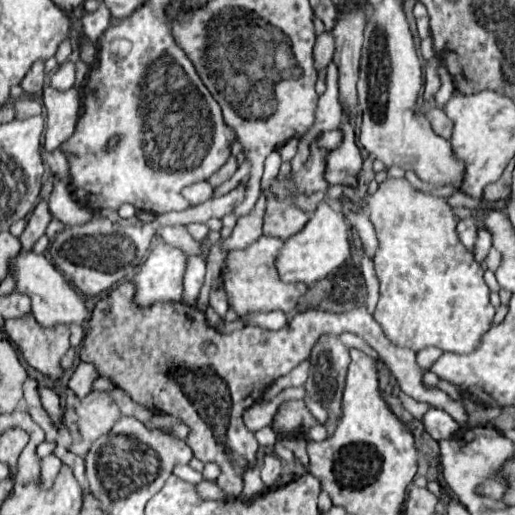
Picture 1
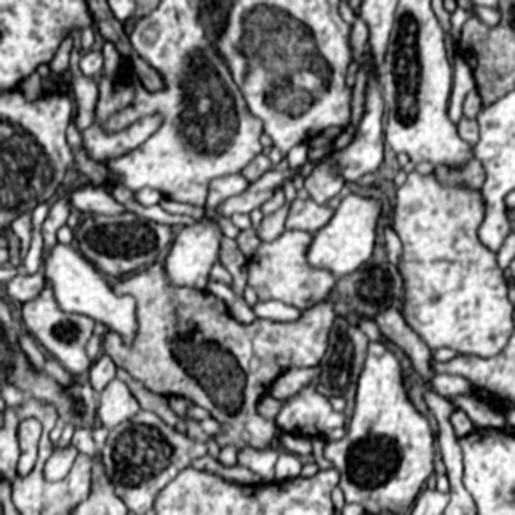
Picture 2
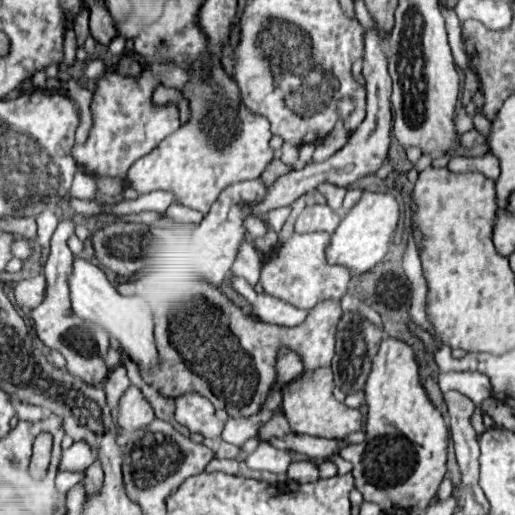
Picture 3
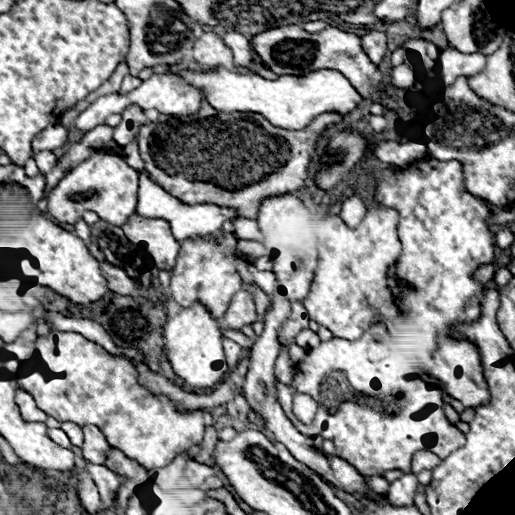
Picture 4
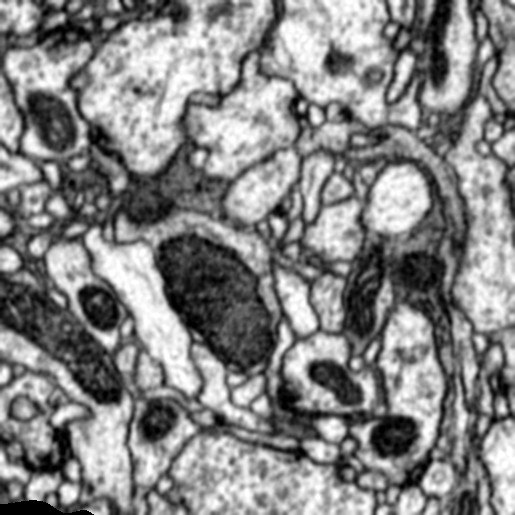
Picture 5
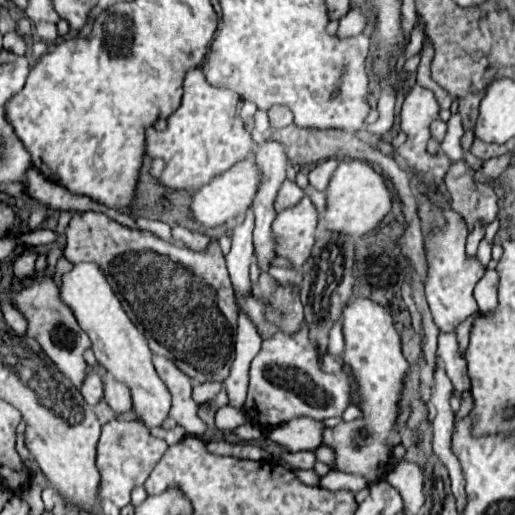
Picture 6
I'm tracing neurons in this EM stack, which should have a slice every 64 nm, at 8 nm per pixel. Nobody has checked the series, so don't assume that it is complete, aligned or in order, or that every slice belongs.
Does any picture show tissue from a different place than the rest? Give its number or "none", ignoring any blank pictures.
none

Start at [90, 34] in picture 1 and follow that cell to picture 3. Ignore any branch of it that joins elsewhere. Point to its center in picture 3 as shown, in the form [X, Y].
[117, 3]

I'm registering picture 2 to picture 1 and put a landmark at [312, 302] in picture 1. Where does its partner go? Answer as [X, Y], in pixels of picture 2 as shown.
[331, 297]

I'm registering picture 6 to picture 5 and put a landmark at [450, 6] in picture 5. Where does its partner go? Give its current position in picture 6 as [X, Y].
[384, 4]

